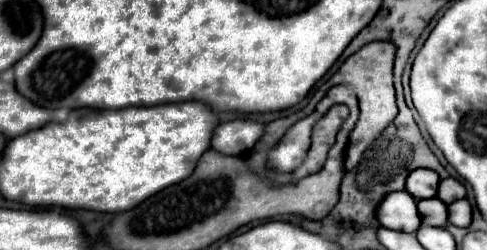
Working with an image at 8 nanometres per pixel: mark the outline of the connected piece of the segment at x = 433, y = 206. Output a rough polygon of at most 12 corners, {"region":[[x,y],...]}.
{"region":[[439,198],[419,200],[423,224],[443,226],[447,206]]}

